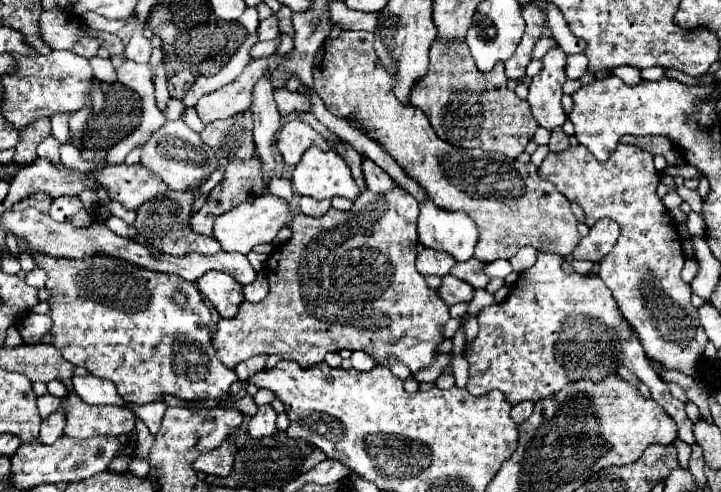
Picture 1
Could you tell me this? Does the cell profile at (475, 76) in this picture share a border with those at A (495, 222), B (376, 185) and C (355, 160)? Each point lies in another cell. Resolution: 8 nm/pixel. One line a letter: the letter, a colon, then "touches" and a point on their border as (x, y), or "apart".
A: touches (451, 143)
B: apart
C: apart

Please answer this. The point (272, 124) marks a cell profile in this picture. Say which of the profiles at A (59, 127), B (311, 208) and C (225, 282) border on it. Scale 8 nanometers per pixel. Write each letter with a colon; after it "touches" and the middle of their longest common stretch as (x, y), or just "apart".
A: apart
B: apart
C: apart

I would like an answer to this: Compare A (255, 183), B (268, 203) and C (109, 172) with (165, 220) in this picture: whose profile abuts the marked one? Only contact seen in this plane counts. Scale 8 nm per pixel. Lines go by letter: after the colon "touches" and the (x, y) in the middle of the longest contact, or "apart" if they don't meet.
A: touches (196, 232)
B: touches (219, 242)
C: touches (154, 199)

